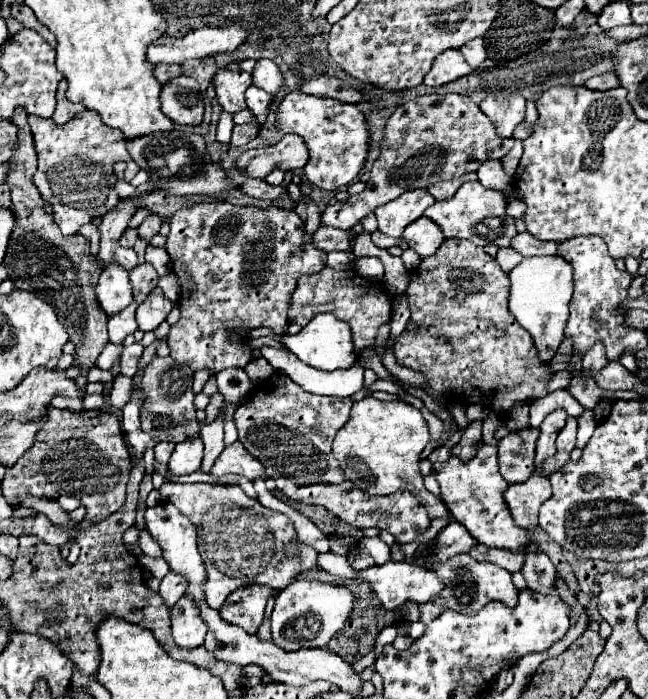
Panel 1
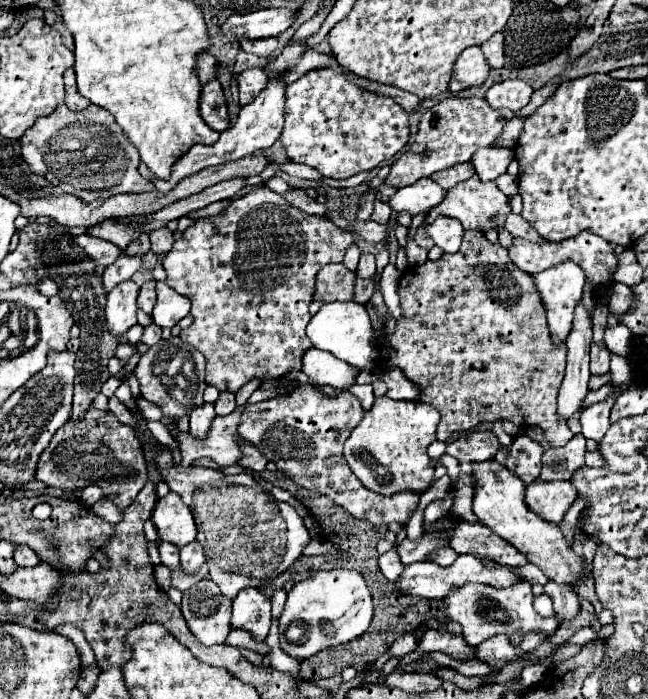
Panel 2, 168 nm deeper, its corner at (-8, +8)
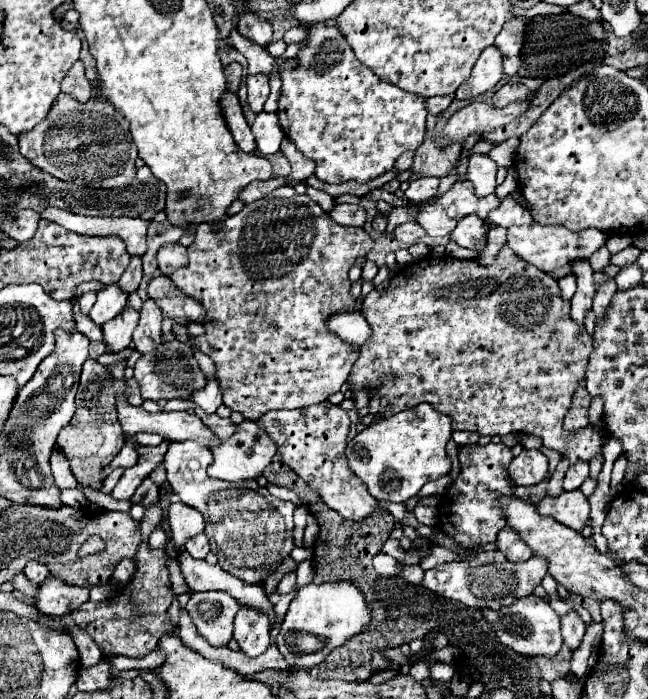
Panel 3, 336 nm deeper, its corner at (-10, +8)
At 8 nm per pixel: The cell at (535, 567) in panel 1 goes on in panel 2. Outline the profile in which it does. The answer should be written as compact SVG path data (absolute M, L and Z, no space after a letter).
M548 580L544 584L544 592L554 600L554 610L558 612L558 616L564 622L572 620L576 616L576 612L580 610L578 594L574 592L574 588L570 584L554 584L552 580Z

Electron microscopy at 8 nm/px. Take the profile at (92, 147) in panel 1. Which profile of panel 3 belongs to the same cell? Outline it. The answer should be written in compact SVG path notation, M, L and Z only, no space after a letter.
M60 92L48 112L48 120L24 132L24 136L18 136L18 142L20 154L26 160L58 180L78 182L90 188L120 188L136 178L134 160L138 152L130 136L128 120L124 120L108 100L90 98L82 104Z

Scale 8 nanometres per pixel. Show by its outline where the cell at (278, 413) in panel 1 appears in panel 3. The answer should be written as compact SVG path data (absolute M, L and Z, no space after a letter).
M320 402L298 410L268 412L258 420L258 424L264 426L268 434L272 434L272 440L278 444L282 462L288 464L312 490L316 490L332 510L354 522L364 520L374 512L378 502L368 494L364 484L352 476L346 464L344 448L350 432L350 418L346 410L330 402Z

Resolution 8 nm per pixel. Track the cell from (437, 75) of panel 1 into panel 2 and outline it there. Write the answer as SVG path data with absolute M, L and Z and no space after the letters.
M470 46L466 52L462 52L454 64L454 76L450 78L448 92L456 94L464 88L482 84L488 78L490 66L480 50L480 46Z

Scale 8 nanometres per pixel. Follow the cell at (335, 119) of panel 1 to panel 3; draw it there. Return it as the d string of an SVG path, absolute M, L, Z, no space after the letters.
M318 22L318 24L308 24L306 30L308 30L308 36L306 36L306 40L300 42L302 50L298 52L298 56L292 58L292 60L286 60L286 64L280 68L280 76L282 76L282 94L280 94L280 102L278 102L278 120L280 120L280 126L282 126L284 134L286 134L286 138L292 140L296 144L296 148L304 156L308 156L310 160L316 162L316 176L322 182L342 184L342 182L348 182L348 180L356 180L356 182L366 184L366 182L382 176L384 172L392 170L394 168L394 162L398 160L398 156L402 152L416 150L422 144L424 132L426 132L426 114L428 114L428 110L426 110L426 98L416 96L412 92L406 92L406 90L402 90L402 88L398 88L394 84L388 84L384 80L380 80L376 74L372 74L372 70L368 66L364 66L364 64L360 64L356 60L356 56L352 54L350 44L344 40L342 32L336 26L326 26L324 22Z

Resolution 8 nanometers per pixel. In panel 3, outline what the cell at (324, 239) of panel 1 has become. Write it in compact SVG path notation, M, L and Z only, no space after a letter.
M418 222L400 224L396 228L396 232L394 232L394 238L398 238L398 242L402 242L404 246L412 246L412 244L420 242L424 236L426 236L426 232L424 232L424 228Z

